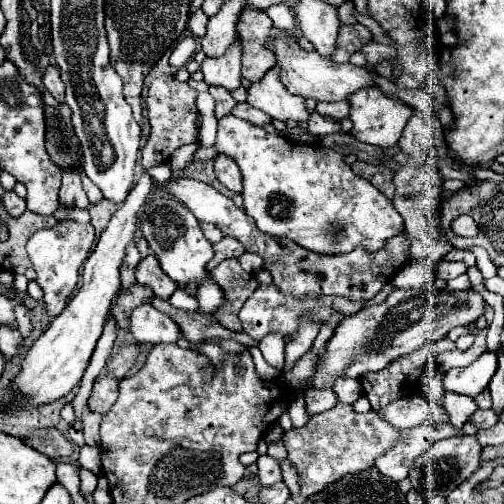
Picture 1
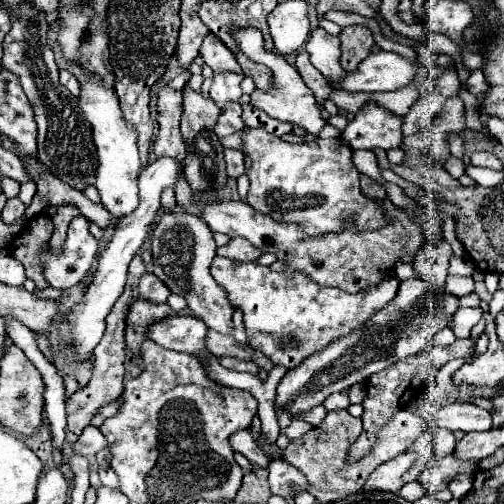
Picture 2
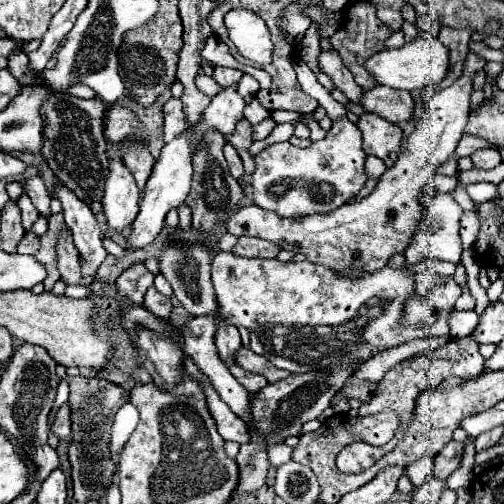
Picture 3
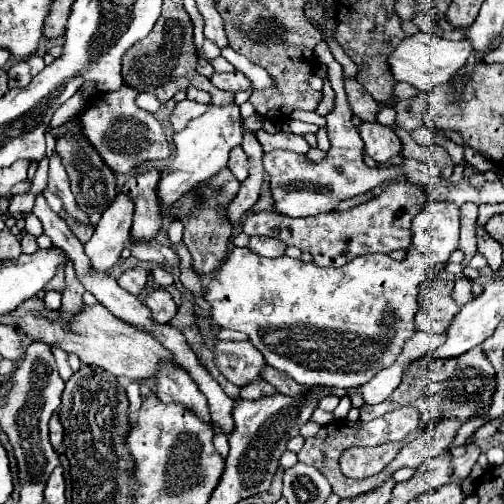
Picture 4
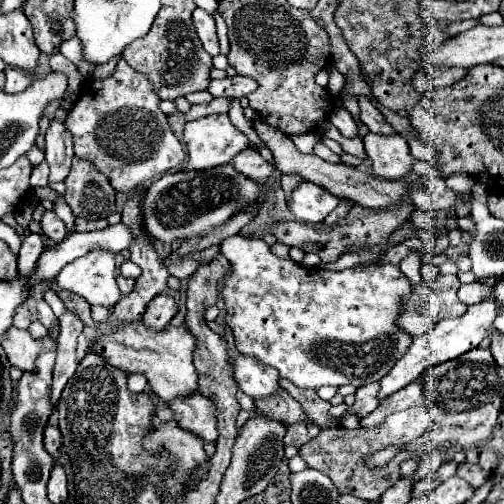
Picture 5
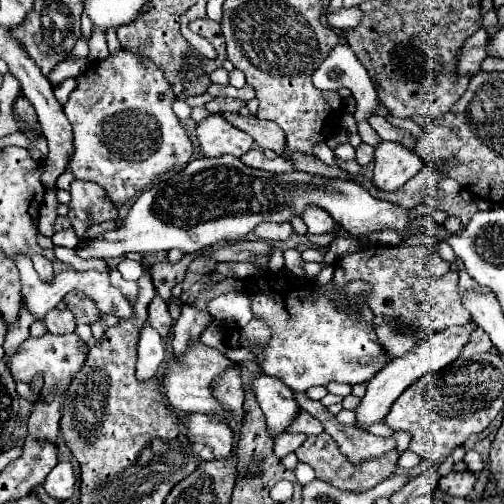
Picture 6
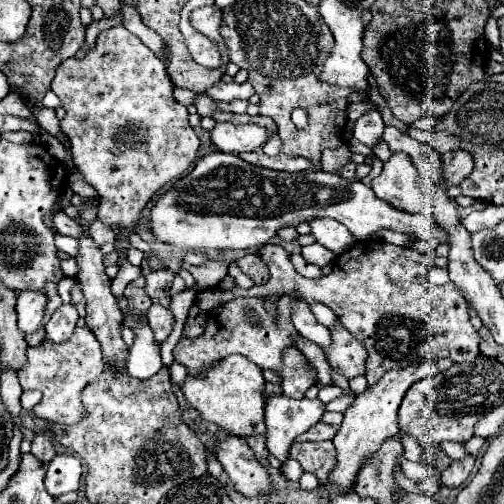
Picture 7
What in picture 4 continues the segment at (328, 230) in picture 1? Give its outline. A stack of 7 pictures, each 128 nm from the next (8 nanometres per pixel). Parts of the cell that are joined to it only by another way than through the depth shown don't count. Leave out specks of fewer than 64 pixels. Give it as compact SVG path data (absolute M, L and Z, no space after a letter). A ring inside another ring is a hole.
M326 42L316 44L314 54L318 62L324 62L328 66L328 80L336 92L334 98L334 110L326 116L326 128L328 128L328 140L330 150L326 152L326 158L320 162L312 162L306 154L296 154L290 150L272 150L264 152L264 170L270 176L270 192L272 192L272 208L274 212L302 218L302 216L316 216L320 212L332 212L336 206L352 198L356 194L364 194L378 184L394 178L392 166L386 166L382 170L368 168L364 164L364 143L360 137L358 128L352 124L352 110L348 106L348 100L344 96L344 82L342 82L342 66L334 60L330 48Z

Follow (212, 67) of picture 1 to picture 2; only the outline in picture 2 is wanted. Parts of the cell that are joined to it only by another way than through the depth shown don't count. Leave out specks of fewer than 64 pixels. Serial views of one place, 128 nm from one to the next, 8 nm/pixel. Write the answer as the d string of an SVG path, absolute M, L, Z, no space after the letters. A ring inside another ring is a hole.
M222 72L222 74L214 74L212 78L212 90L210 96L212 100L222 108L222 104L228 104L232 100L238 100L242 96L240 90L240 82L244 76L236 74L236 72Z

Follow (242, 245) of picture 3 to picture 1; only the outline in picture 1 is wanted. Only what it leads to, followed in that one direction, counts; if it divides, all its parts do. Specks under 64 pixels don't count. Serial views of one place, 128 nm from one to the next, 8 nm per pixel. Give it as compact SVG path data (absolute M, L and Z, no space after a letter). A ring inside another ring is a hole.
M222 238L220 242L212 244L214 258L208 262L208 268L214 270L226 258L240 258L244 254L244 246L236 238Z

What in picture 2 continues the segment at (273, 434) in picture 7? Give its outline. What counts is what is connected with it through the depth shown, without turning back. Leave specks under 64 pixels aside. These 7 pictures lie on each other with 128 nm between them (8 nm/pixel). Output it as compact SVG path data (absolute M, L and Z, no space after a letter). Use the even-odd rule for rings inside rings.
M182 208L168 210L160 214L158 222L152 226L152 272L174 292L188 300L188 308L196 318L216 332L232 334L232 304L226 298L224 288L212 278L210 264L216 256L216 242L212 230L196 214L190 214Z

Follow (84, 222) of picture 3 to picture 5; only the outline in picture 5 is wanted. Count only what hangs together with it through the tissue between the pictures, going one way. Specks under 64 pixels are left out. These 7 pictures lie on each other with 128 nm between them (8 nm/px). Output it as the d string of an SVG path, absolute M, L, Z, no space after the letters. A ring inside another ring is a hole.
M52 120L46 132L46 160L50 164L48 182L64 182L72 166L72 140L62 122Z

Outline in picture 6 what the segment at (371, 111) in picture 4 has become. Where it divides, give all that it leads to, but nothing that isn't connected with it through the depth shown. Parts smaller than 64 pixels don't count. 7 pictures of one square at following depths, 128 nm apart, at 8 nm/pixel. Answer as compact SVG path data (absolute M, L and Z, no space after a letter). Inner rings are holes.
M372 114L368 118L368 124L376 130L376 134L382 138L382 140L390 140L390 142L398 142L398 144L404 144L408 150L412 150L416 146L414 142L414 136L402 128L396 128L392 126L384 116L378 116L378 114Z

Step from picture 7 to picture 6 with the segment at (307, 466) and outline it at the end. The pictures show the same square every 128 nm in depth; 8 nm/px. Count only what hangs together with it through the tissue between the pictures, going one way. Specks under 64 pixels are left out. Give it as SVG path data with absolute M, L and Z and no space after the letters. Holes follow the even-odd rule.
M326 432L318 434L318 436L308 436L308 440L296 450L296 456L300 462L306 462L314 468L316 476L322 478L322 480L328 480L330 484L334 484L336 488L344 490L344 492L366 492L370 488L374 488L376 484L380 484L382 480L386 480L388 476L394 474L396 470L397 462L400 454L397 449L391 452L386 452L384 456L380 458L374 458L374 460L366 460L364 464L356 466L352 464L338 448L338 444L332 440L332 436L328 436Z

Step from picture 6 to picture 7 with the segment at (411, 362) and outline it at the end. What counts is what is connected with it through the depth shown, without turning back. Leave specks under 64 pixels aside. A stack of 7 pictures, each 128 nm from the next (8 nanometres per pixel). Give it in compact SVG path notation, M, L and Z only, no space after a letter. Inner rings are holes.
M422 360L422 362L414 362L406 368L394 368L390 372L386 372L376 384L368 386L362 394L358 394L354 398L354 402L348 406L348 410L344 412L344 422L340 424L338 434L334 436L334 444L338 450L338 464L332 470L330 482L328 486L334 490L346 490L348 486L352 486L356 482L356 474L364 462L364 456L376 452L376 448L380 448L380 444L390 438L392 434L396 434L398 428L398 406L406 394L406 390L426 378L438 372L438 362L436 360Z

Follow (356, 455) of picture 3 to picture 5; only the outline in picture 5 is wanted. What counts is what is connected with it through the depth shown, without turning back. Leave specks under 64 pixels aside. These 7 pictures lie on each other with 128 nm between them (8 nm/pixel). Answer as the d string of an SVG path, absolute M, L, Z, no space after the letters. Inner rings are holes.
M384 448L384 450L380 450L380 452L374 452L374 454L370 454L368 456L368 462L366 464L370 464L370 468L374 466L376 468L376 464L382 464L382 466L386 466L396 454L400 452L400 448Z

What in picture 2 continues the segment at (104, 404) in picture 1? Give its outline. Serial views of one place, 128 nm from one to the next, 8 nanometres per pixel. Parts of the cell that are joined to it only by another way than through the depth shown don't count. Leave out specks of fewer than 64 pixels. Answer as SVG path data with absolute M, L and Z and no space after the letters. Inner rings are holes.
M134 256L128 268L128 280L126 280L126 288L122 292L122 296L116 300L114 308L110 310L108 318L106 318L106 332L104 338L100 340L100 344L96 346L96 362L94 362L94 374L90 378L90 382L80 388L66 404L66 412L68 412L68 430L74 432L76 436L82 434L82 430L90 424L90 420L94 418L94 414L104 406L110 404L114 400L118 400L122 396L122 388L124 388L124 356L126 356L126 340L124 340L124 320L128 314L128 308L132 304L132 300L138 298L138 282L140 276L146 272L146 266L142 262L140 256Z

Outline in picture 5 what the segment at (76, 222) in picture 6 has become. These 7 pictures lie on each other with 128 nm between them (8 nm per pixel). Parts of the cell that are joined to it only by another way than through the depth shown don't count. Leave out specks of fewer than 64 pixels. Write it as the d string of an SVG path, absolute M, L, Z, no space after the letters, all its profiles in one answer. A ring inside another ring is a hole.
M74 156L70 174L66 178L66 202L70 204L74 216L86 220L106 218L116 212L114 194L108 178L96 170L90 160L80 160Z

